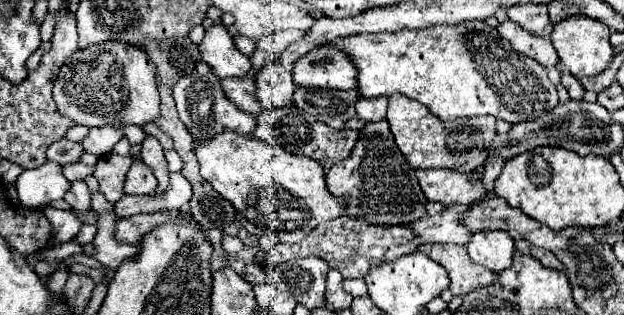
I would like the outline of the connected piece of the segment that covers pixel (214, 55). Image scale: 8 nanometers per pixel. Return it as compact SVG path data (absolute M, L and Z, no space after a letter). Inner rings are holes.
M213 25L207 29L205 39L199 45L201 57L205 63L213 67L213 71L225 79L225 77L245 77L253 65L249 57L245 57L231 41L229 31L223 25Z

